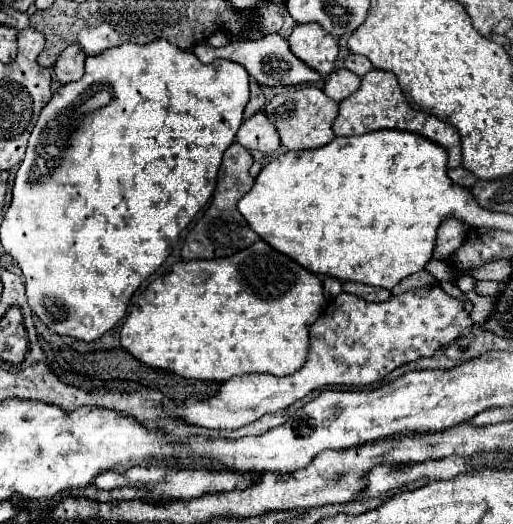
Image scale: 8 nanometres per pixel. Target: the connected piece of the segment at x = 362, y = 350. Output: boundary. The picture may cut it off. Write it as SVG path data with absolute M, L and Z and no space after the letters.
M440 285L410 289L402 295L392 295L384 303L368 303L350 293L340 293L326 305L322 317L318 317L318 321L312 325L312 333L310 333L312 347L308 353L308 361L304 363L302 369L298 369L296 373L286 375L286 377L274 377L274 375L266 375L266 373L232 377L222 383L218 395L214 395L212 399L184 401L174 411L168 411L168 415L178 415L186 423L202 425L208 429L238 429L238 427L248 425L250 421L256 421L262 415L284 411L294 401L302 399L310 391L320 389L324 385L370 385L370 383L376 383L404 363L416 361L420 357L436 355L444 345L450 345L452 341L456 341L460 337L460 333L470 331L472 325L474 323L472 323L470 315L464 311L464 303L450 297L448 293L444 293L444 289Z

